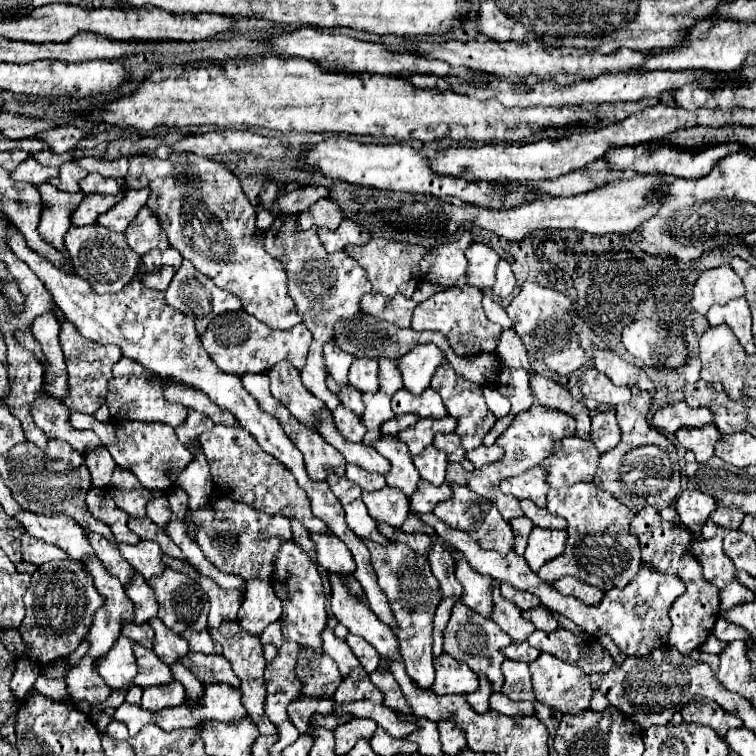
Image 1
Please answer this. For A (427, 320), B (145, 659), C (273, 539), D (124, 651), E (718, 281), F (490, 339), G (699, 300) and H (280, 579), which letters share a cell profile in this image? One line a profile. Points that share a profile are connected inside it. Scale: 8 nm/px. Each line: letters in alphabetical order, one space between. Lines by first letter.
A F
B
C
D
E G
H

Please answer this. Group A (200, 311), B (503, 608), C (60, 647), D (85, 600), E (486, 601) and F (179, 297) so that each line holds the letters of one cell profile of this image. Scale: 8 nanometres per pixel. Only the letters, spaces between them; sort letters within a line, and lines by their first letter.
A F
B
C D
E

